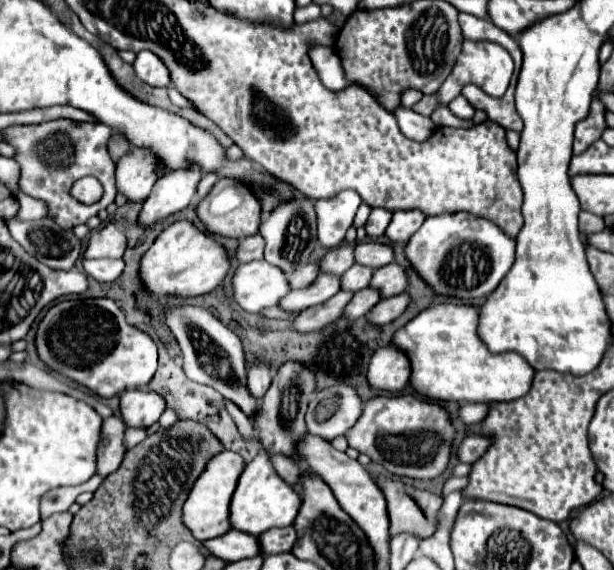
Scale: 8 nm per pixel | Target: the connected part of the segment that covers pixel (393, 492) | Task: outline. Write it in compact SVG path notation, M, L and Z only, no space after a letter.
M374 478L376 484L380 486L386 504L388 504L388 516L390 516L390 536L408 532L420 540L430 538L436 532L438 526L438 516L440 516L440 508L444 498L438 494L432 494L430 490L418 490L412 488L400 480L390 480L390 478Z

